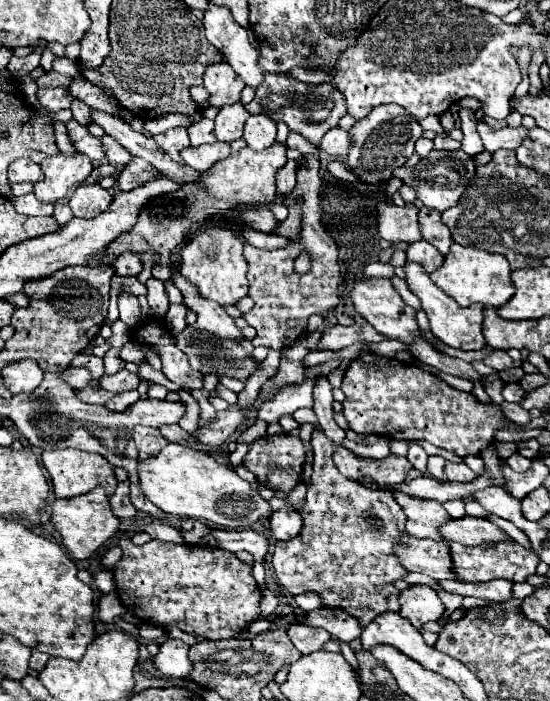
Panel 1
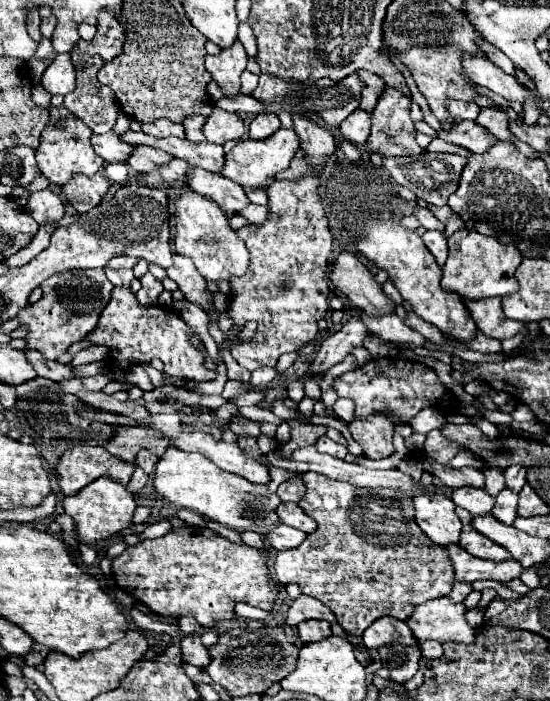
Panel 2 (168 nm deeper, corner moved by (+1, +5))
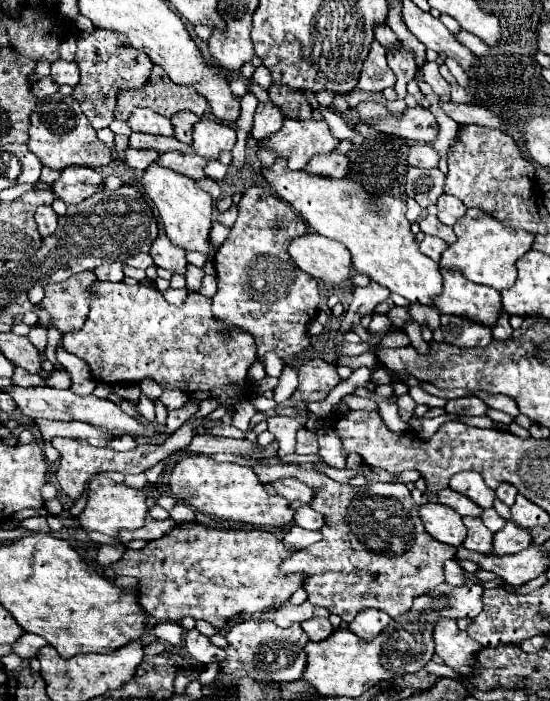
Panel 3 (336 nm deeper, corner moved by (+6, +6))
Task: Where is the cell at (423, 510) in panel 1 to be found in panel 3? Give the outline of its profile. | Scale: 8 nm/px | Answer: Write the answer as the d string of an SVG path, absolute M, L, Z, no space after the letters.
M430 502L426 506L420 506L420 518L428 534L448 546L460 546L466 538L466 526L462 518L444 504Z

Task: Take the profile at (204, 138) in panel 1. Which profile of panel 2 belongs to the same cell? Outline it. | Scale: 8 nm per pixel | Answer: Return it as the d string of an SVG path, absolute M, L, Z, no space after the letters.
M193 115L193 117L185 119L185 121L183 121L183 127L185 127L185 131L187 131L187 139L189 139L189 141L205 141L203 125L205 125L205 117Z

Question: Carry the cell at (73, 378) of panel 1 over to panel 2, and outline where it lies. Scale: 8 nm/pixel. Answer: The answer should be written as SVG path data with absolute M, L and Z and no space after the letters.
M27 351L27 357L29 357L29 363L35 367L39 377L47 377L47 379L53 379L53 381L67 381L67 379L75 377L73 365L63 365L59 361L47 361L37 351Z

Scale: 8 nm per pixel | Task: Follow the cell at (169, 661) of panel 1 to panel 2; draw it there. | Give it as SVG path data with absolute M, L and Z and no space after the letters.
M185 635L181 639L181 655L183 663L191 663L197 667L205 667L209 663L209 653L201 643L199 635Z

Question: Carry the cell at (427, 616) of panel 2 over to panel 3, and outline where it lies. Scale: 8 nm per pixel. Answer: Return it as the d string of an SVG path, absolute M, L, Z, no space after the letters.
M442 618L434 630L436 654L458 674L472 676L476 668L476 654L482 650L478 642L468 638L466 630L458 630L456 620Z

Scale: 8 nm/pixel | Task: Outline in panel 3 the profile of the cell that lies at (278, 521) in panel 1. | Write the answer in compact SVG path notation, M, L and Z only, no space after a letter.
M294 502L292 508L296 510L296 516L294 516L296 526L302 526L306 530L320 530L324 526L324 516L312 510L312 506L306 506L306 504L300 506L298 502Z

